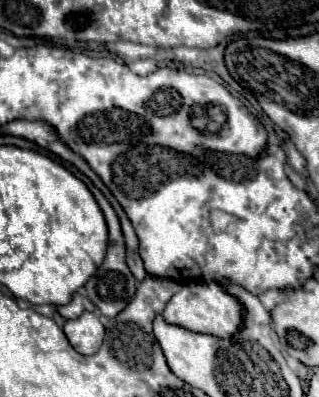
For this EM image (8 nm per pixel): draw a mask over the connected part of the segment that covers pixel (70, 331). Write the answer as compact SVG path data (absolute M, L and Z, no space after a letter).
M83 312L79 318L67 320L63 332L79 354L95 354L105 338L105 328L93 312Z

